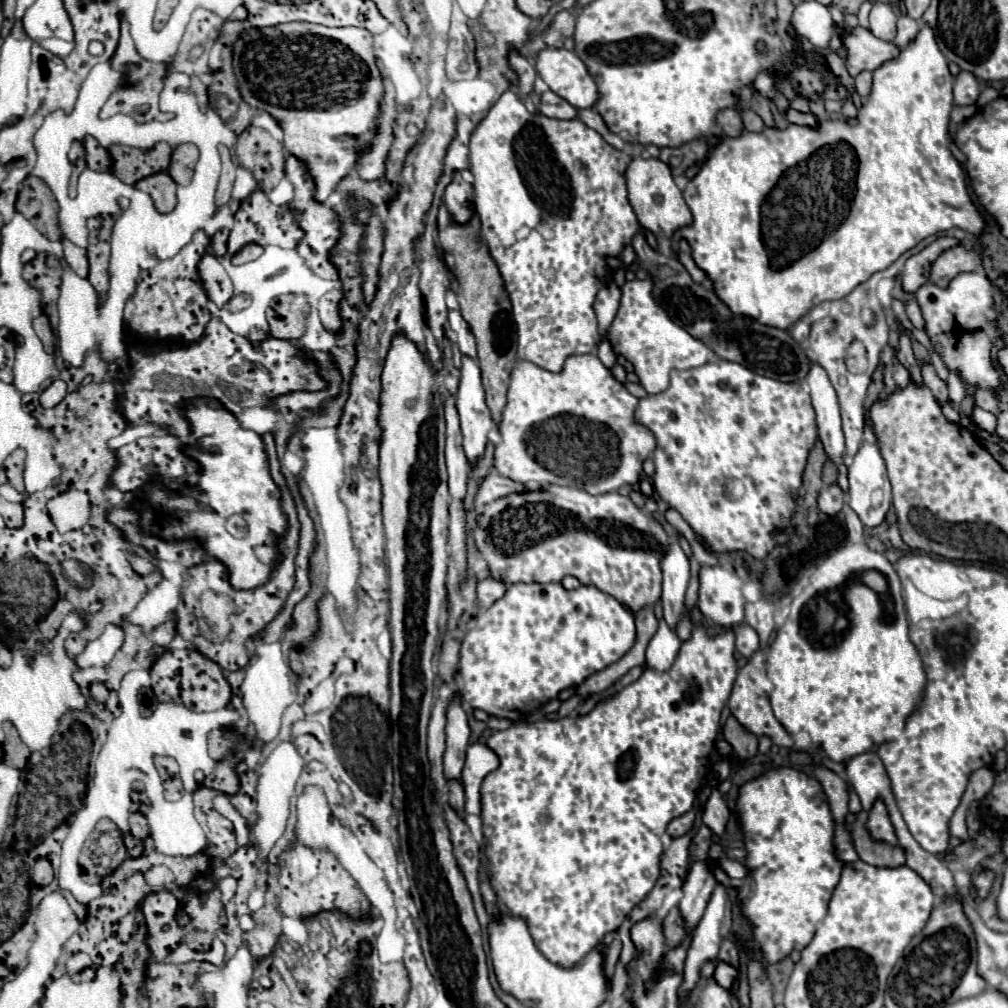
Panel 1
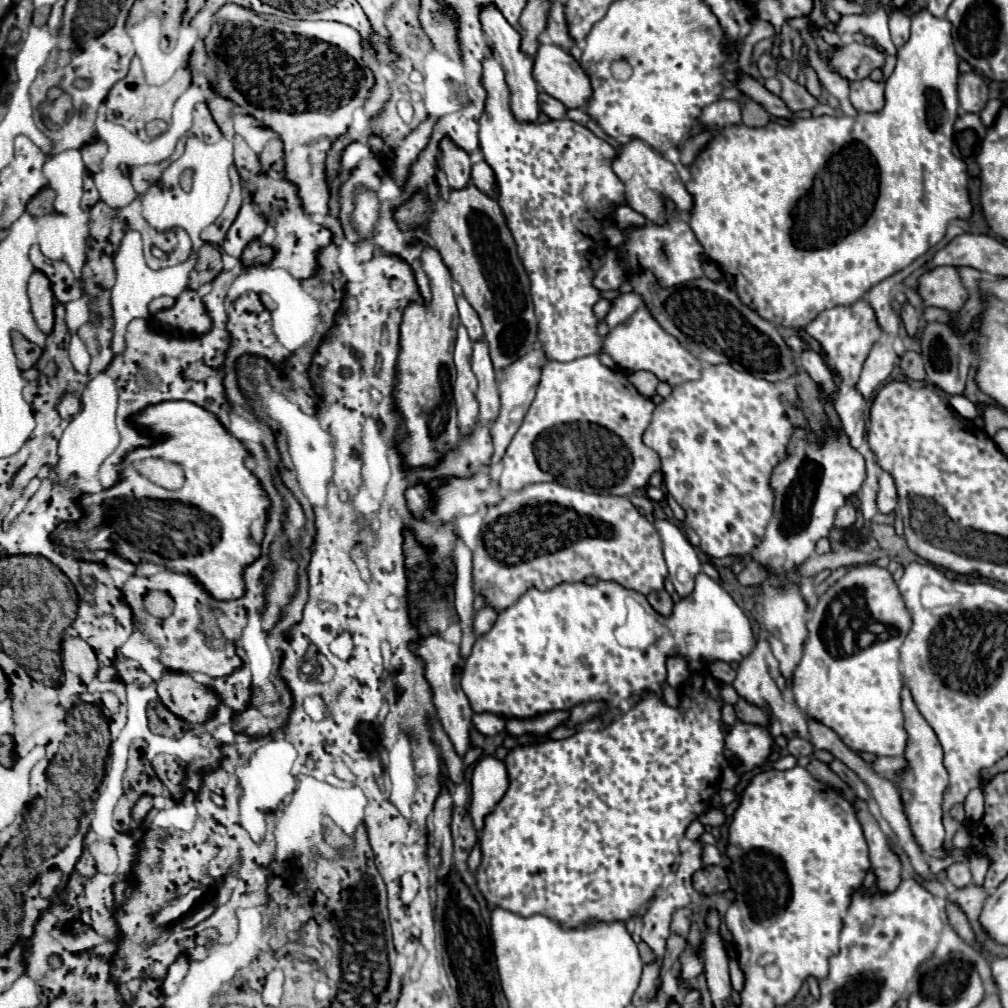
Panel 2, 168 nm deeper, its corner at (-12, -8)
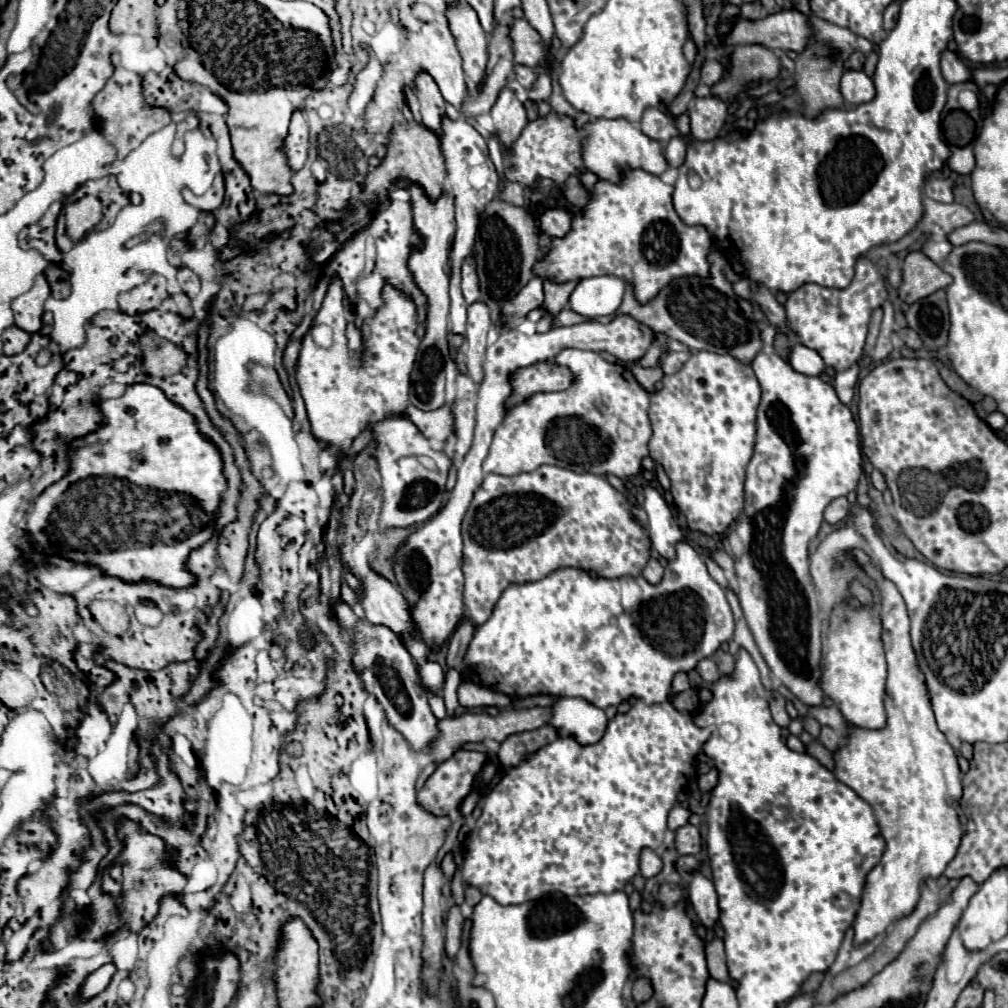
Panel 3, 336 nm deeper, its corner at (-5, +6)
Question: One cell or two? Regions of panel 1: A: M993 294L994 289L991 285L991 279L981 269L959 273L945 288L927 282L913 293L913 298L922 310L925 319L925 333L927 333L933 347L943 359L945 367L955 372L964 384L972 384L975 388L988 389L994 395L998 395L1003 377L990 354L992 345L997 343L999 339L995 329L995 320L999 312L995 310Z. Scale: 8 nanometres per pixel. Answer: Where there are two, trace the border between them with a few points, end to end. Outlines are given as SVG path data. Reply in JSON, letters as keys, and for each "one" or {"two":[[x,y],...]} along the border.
{"A":"one"}

